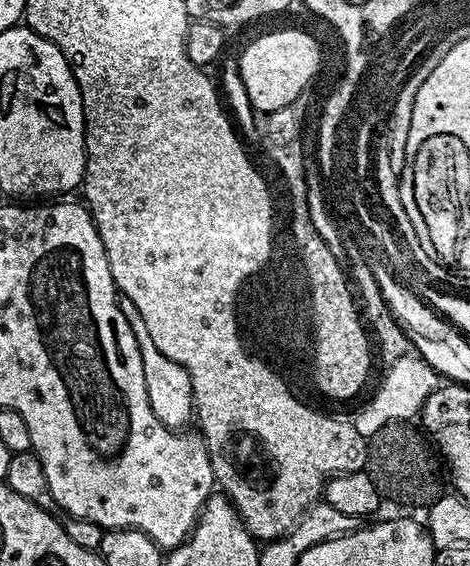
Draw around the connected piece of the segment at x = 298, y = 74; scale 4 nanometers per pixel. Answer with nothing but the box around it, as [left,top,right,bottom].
[239,29,316,113]

